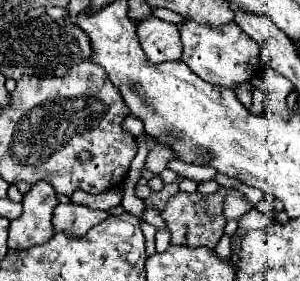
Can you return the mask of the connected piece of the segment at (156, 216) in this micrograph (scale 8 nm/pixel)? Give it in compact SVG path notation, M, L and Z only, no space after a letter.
M146 207L142 213L142 221L156 227L156 229L166 229L166 221L162 219L160 209L156 209L156 207Z

